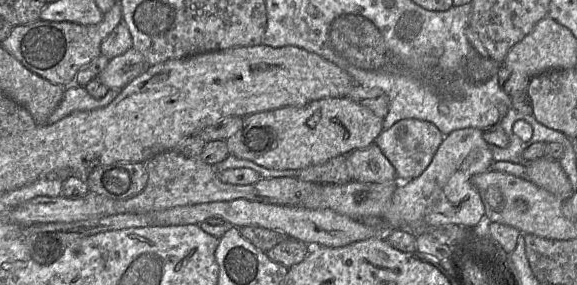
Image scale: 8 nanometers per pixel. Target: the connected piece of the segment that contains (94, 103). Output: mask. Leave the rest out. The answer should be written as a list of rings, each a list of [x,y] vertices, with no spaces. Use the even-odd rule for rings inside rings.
[[[71,84],[65,87],[64,95],[48,118],[46,124],[53,124],[75,111],[90,111],[102,108],[110,104],[121,92],[122,89],[109,89],[102,98],[93,98],[85,87]]]

